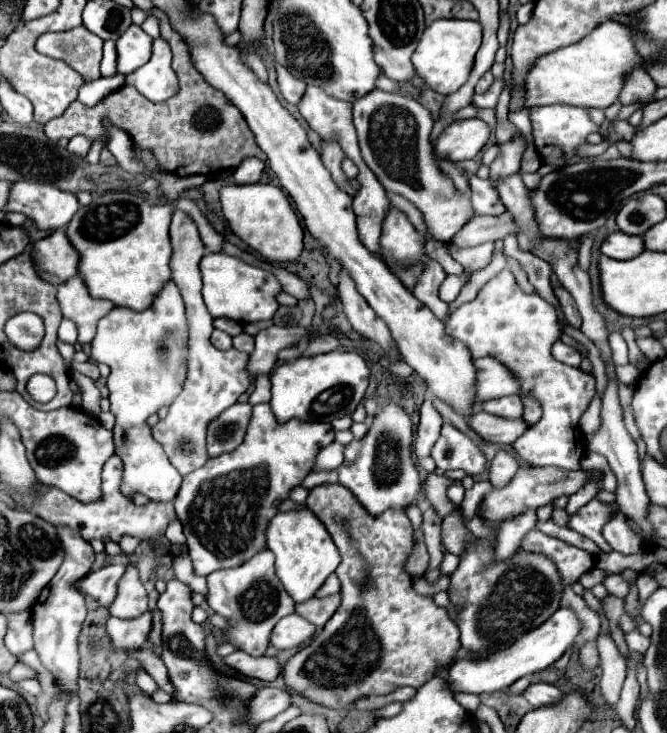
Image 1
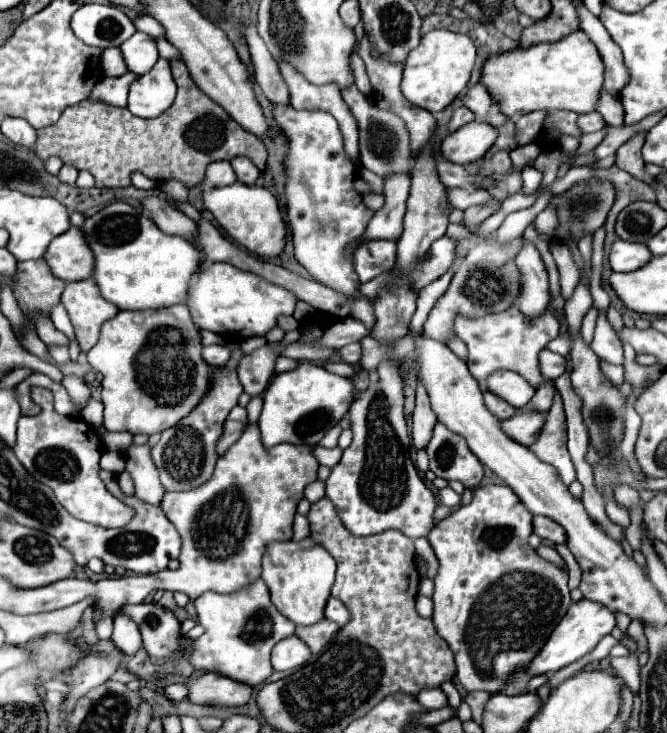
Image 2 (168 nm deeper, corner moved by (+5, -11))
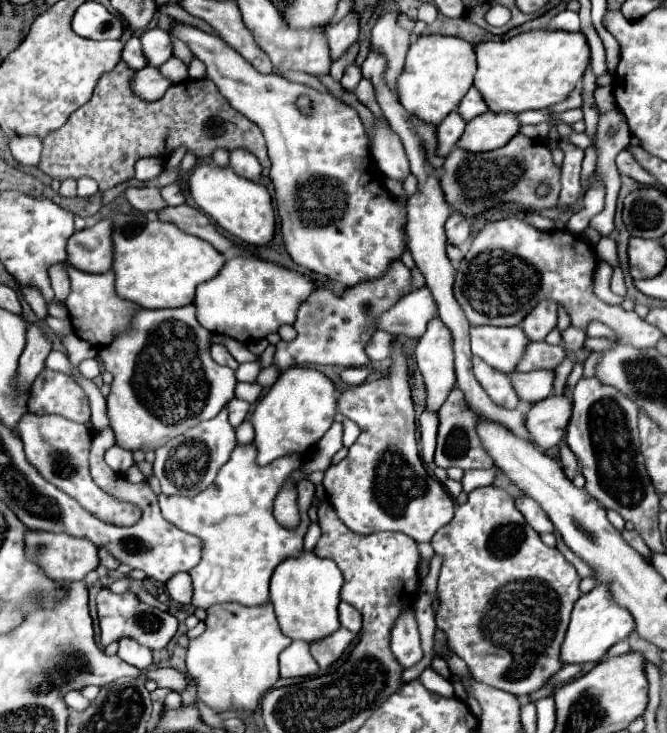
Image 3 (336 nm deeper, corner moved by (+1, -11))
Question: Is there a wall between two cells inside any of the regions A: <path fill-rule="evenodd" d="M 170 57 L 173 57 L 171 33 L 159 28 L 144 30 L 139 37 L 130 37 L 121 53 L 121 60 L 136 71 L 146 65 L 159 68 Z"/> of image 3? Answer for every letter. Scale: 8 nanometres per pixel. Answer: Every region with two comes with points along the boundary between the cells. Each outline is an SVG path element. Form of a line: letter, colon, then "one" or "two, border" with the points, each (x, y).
A: two, border (139, 37), (141, 49), (148, 65)

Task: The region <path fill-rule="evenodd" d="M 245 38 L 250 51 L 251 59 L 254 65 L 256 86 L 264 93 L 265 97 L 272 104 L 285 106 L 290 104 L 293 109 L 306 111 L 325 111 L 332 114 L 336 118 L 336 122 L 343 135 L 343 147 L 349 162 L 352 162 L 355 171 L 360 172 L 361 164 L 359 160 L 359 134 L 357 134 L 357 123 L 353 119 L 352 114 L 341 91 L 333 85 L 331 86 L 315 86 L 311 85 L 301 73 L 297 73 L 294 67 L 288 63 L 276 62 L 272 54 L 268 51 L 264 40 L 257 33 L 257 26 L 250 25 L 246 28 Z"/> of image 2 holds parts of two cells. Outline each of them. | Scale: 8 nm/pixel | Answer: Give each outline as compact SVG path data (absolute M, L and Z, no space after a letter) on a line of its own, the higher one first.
M257 26L246 28L245 38L254 65L256 86L272 104L285 106L290 103L288 85L279 69L279 62L273 59L264 40L257 33Z
M279 62L279 69L282 72L285 82L288 85L290 94L290 106L297 110L306 111L325 111L325 113L332 114L336 118L336 122L340 128L340 132L343 135L343 147L349 162L352 162L355 171L360 172L361 164L359 160L359 134L357 134L357 123L353 119L352 114L344 98L341 95L341 91L333 85L331 86L315 86L311 85L301 73L297 73L294 67L289 66L288 63Z

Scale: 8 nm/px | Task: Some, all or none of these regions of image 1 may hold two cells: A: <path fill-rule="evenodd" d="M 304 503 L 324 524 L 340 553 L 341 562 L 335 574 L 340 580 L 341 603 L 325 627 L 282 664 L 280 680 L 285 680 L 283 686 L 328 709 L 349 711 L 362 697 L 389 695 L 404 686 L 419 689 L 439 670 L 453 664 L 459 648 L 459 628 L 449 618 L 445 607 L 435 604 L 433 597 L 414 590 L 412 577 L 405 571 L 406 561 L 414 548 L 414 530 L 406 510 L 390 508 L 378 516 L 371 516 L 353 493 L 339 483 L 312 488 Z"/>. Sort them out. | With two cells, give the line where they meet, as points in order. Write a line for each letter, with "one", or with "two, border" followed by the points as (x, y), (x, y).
A: one

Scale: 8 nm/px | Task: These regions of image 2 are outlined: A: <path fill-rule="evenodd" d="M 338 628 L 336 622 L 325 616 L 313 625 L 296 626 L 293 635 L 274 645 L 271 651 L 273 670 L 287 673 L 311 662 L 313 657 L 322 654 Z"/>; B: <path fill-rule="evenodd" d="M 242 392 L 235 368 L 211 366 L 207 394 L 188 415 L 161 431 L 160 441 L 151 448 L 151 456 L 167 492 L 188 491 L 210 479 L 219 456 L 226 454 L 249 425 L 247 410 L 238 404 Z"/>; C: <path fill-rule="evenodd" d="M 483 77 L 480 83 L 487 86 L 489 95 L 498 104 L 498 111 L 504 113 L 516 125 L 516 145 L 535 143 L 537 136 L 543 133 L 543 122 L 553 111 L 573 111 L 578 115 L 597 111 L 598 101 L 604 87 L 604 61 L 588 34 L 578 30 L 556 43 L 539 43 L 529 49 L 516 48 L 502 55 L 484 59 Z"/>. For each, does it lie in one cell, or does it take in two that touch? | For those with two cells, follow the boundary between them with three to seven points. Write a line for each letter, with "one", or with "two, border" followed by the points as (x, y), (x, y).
A: two, border (294, 634), (307, 646), (313, 656)
B: two, border (237, 404), (227, 414), (223, 422), (221, 435), (215, 442), (214, 450), (218, 456)
C: two, border (547, 113), (544, 110), (535, 110), (516, 116), (513, 119)

